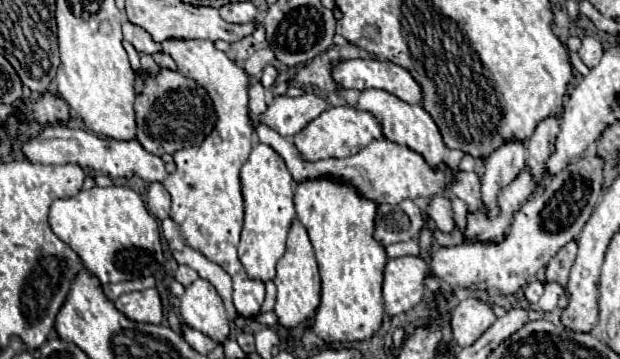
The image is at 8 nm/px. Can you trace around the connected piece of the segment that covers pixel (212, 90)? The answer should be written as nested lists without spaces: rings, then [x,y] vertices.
[[[165,39],[161,43],[163,53],[171,55],[177,63],[177,71],[199,83],[213,101],[217,123],[211,135],[203,143],[177,151],[175,173],[167,175],[163,187],[171,193],[169,217],[177,223],[179,233],[191,249],[203,253],[209,261],[223,267],[233,281],[233,303],[239,315],[255,317],[265,299],[265,283],[249,279],[243,265],[237,259],[237,245],[243,227],[243,197],[239,171],[251,153],[253,125],[249,123],[247,109],[247,73],[237,67],[223,51],[215,49],[207,39]]]

